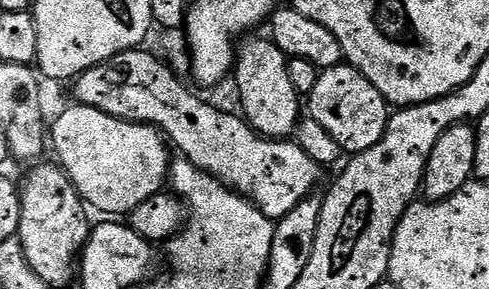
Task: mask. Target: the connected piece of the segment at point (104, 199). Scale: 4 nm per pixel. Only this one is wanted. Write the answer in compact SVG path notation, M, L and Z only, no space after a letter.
M72 103L69 109L64 109L57 115L56 122L54 122L53 125L51 122L50 125L50 145L51 148L52 145L56 148L56 153L60 156L60 158L58 158L59 164L74 183L74 187L79 191L82 200L91 206L93 210L96 208L98 212L104 213L100 215L120 215L116 213L130 215L134 211L134 207L138 207L138 203L146 203L146 199L150 199L156 193L161 192L161 190L165 188L166 182L170 177L170 156L168 157L170 145L161 130L157 129L154 125L137 125L135 121L123 121L117 117L111 117L89 105Z

